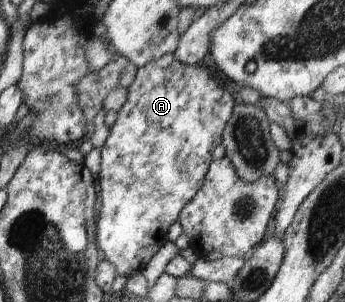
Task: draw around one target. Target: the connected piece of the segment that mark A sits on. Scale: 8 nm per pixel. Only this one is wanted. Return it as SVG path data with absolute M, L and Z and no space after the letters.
M167 54L159 59L149 62L142 68L138 69L136 78L128 87L129 93L127 101L123 107L117 112L115 125L109 126L109 135L102 147L100 173L97 180L97 189L99 191L98 205L101 207L99 216L96 220L96 246L100 249L102 259L107 260L112 266L115 266L118 275L129 277L136 272L142 271L151 261L151 257L167 243L167 232L172 223L178 221L180 211L193 199L193 196L199 191L203 185L205 174L208 172L210 161L212 160L212 151L215 146L222 143L222 133L225 129L227 121L231 117L234 101L231 93L223 87L219 87L215 80L208 73L207 69L197 65L188 66L182 64L174 54Z

